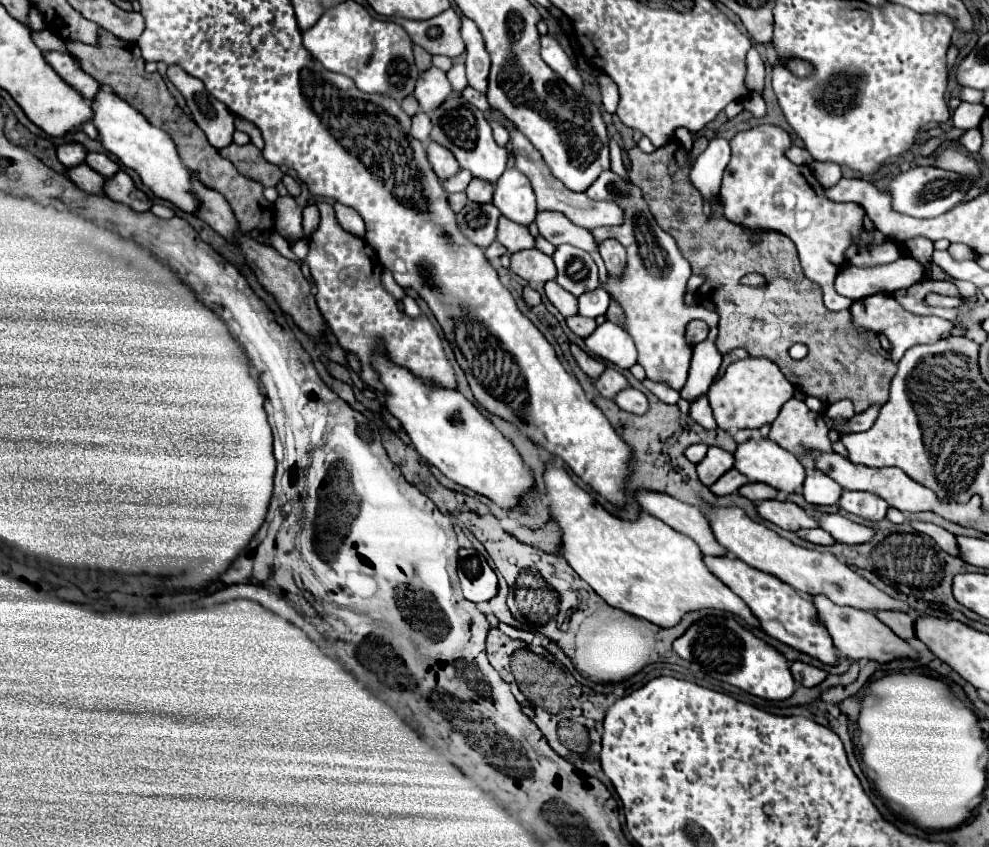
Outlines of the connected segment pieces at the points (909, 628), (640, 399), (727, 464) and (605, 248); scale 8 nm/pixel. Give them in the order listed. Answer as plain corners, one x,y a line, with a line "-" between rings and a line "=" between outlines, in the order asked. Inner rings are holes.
877,611
877,617
893,629
901,639
913,639
915,637
915,619
911,615
905,615
901,611
=
633,387
619,391
619,393
615,395
613,401
617,403
619,409
629,411
629,413
637,413
637,415
641,415
641,413
647,411
647,397
645,397
641,391
633,389
=
709,447
705,459
697,463
697,475
703,485
713,485
721,475
725,475
733,467
733,455
723,451
721,447
=
617,239
603,241
599,245
599,253
601,253
609,273
619,273
621,269
625,269
625,251
623,251
623,245

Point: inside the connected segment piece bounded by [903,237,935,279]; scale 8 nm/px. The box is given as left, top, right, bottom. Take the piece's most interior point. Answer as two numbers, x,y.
920,249

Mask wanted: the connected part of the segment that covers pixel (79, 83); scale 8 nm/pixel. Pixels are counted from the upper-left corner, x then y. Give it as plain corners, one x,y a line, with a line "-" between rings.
43,53
43,55
63,81
67,81
79,93
83,93
87,101
95,101
95,89
101,89
101,85
91,75
87,75
71,55
67,53

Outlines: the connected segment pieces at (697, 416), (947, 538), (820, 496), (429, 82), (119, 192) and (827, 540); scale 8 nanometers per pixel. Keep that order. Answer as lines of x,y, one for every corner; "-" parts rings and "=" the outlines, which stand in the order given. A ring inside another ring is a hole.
699,397
697,401
693,401
689,415
691,415
699,425
703,425
705,429
717,429
717,423
715,423
715,419
713,419
713,413
711,413
711,407
709,407
707,397
=
911,521
911,527
913,527
915,531
919,531
919,533
929,535
931,539
935,539
937,545
939,545
943,551
947,551
949,555
955,555
955,557
959,555
959,549
957,549
957,543
955,543
955,535
949,533
949,531
945,531
943,527
937,527
937,525
933,525
933,523
923,523
923,521
=
815,469
807,473
805,485
803,485
803,497
807,503
813,505
837,505
843,489
839,483
831,481
831,477
825,477
823,473
817,473
=
431,67
429,71
419,75
413,95
419,101
421,109
425,113
431,113
431,111
437,109
437,105
443,105
443,101
451,93
453,93
453,89
451,89
451,83
449,83
445,71
=
117,171
113,177
107,177
103,191
113,201
125,203
135,211
149,211
151,209
151,199
143,191
135,189
133,179
125,171
=
799,529
797,535
809,543
815,543
815,545
835,545
835,539
823,531
823,529

